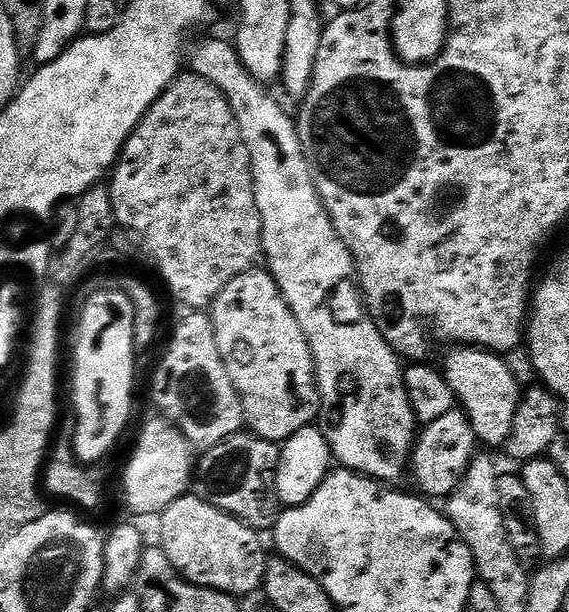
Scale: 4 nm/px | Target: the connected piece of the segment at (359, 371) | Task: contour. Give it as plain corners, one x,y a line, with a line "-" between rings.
201,37
192,45
193,42
187,49
187,65
193,68
190,69
192,76
202,77
224,95
235,115
235,123
239,123
239,135
243,135
243,143
247,143
255,203
261,216
263,257
269,260
268,272
276,279
295,319
299,319
299,327
303,327
303,335
309,344
313,373
317,377
319,427
331,447
336,464
342,469
372,477
374,481
397,483
410,468
415,434
419,429
419,422
407,395
403,361
387,343
387,339
383,339
365,308
365,298
355,276
353,256
335,231
325,204
317,194
303,147
299,143
294,118
265,90
268,88
256,81
247,67
243,67
232,40

